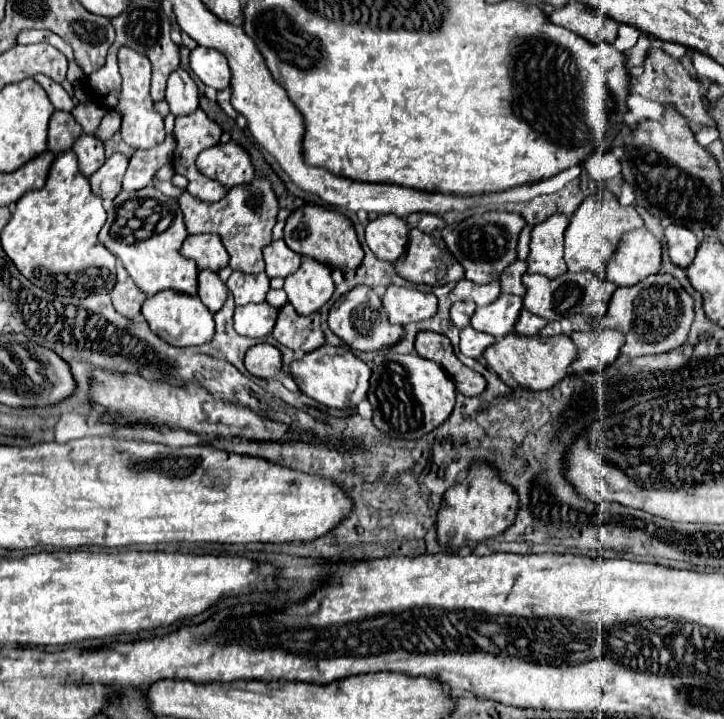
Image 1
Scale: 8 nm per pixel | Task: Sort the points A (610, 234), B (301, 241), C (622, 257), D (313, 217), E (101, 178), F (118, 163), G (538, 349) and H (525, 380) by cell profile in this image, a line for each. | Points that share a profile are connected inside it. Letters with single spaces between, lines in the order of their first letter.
A
B D
C
E F
G H

